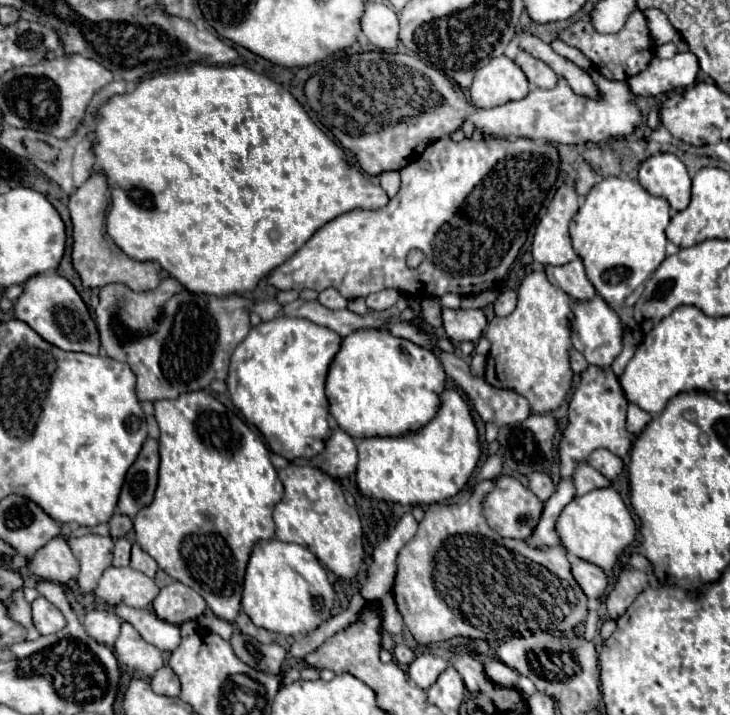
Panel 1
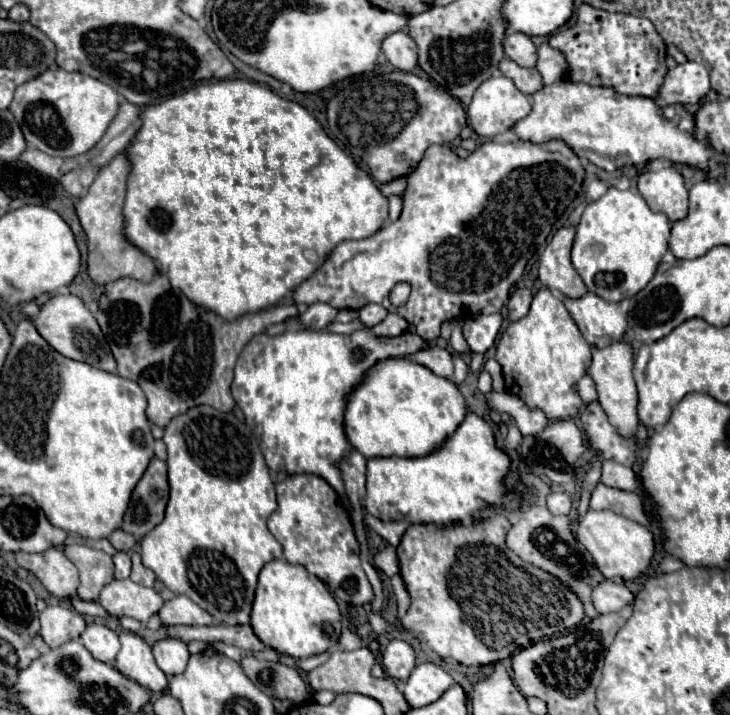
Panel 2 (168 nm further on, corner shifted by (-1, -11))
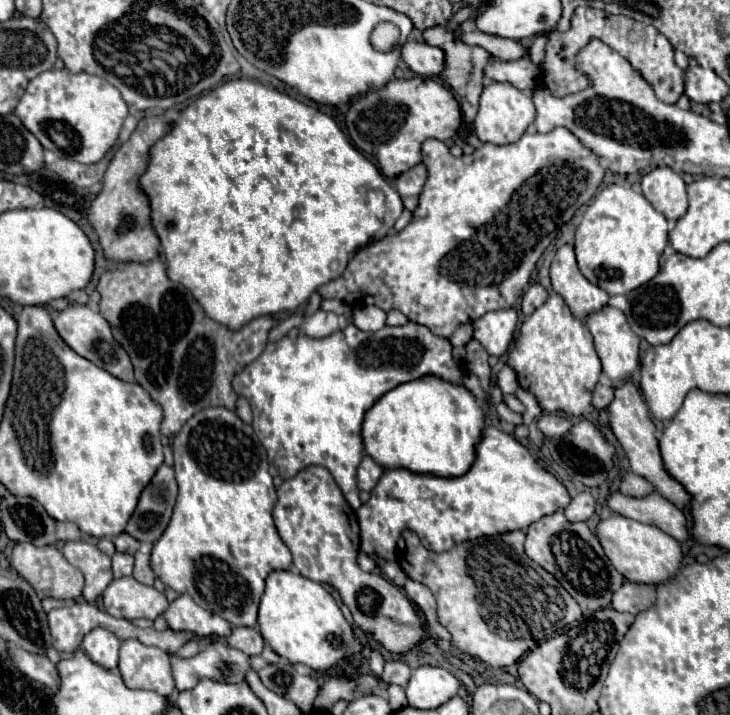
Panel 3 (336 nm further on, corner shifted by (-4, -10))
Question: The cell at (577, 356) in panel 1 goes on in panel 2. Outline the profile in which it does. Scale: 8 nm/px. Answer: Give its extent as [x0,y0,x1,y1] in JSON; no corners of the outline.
[577,376,597,404]

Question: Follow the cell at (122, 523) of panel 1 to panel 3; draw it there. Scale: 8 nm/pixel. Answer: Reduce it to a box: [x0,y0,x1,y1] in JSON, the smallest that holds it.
[114,533,140,555]

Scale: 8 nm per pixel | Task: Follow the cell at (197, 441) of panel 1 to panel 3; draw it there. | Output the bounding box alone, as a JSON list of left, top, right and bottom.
[150,407,292,627]

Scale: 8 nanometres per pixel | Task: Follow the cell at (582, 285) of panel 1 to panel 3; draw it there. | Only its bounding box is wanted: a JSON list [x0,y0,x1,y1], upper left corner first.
[584,305,640,387]

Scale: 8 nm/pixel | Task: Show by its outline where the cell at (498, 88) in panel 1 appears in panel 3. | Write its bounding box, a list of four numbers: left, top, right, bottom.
[474,81,536,145]

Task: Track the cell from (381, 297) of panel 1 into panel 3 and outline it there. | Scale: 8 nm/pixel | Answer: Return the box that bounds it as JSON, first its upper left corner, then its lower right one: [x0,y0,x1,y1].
[354,305,386,331]

